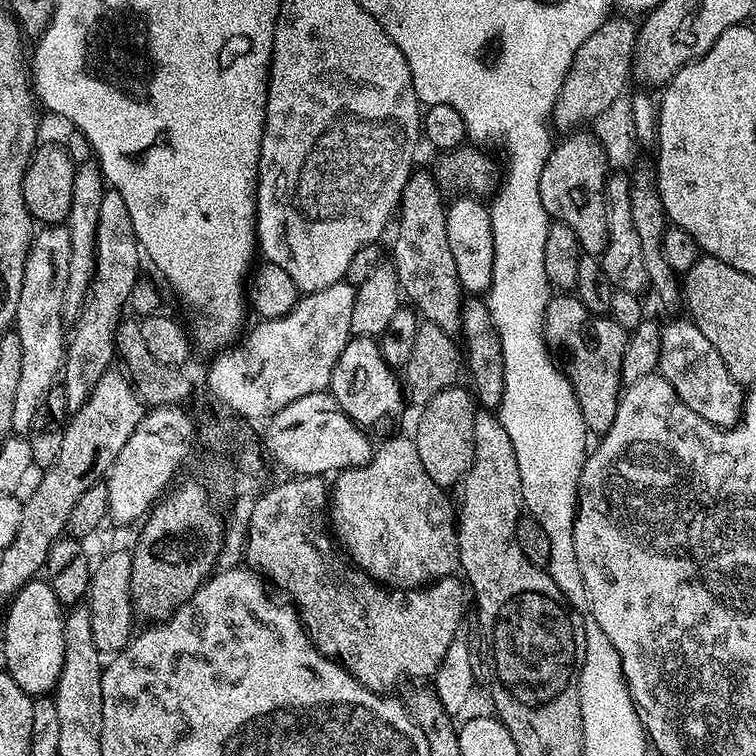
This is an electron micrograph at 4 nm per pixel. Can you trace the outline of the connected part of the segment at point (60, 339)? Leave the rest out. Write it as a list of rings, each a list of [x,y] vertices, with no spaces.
[[[44,226],[32,237],[32,245],[22,274],[22,294],[18,294],[18,310],[14,330],[22,342],[22,371],[14,397],[13,433],[26,434],[42,398],[57,387],[64,371],[66,321],[64,299],[66,282],[70,282],[70,234],[64,226]]]

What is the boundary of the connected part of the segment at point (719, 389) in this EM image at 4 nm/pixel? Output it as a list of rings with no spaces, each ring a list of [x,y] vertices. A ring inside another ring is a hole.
[[[683,319],[665,323],[661,327],[657,371],[670,382],[682,402],[700,418],[705,418],[706,422],[720,428],[731,428],[739,423],[743,415],[743,387],[732,379],[722,362],[722,356],[698,330],[696,324],[691,319]]]

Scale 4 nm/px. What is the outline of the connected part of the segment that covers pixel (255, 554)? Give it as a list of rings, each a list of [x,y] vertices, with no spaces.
[[[292,476],[284,478],[281,484],[276,484],[272,489],[270,487],[264,490],[257,500],[257,505],[254,506],[254,512],[250,517],[248,541],[245,544],[244,560],[247,567],[260,573],[261,577],[273,580],[282,591],[288,592],[287,599],[291,601],[297,612],[300,614],[300,622],[304,626],[308,637],[312,639],[319,652],[323,656],[327,656],[346,669],[354,679],[366,686],[372,692],[381,694],[395,693],[395,688],[409,676],[412,680],[420,680],[416,682],[424,682],[427,678],[435,677],[442,658],[446,658],[446,650],[450,648],[450,642],[461,631],[462,621],[465,619],[464,612],[464,596],[466,600],[466,588],[459,579],[447,578],[438,580],[436,583],[431,583],[427,587],[409,588],[407,590],[393,590],[381,583],[377,583],[368,576],[360,567],[348,568],[348,564],[344,564],[344,560],[340,560],[340,556],[336,556],[336,552],[332,552],[332,544],[328,544],[328,536],[324,536],[324,517],[329,514],[330,505],[330,488],[329,485],[324,485],[326,482],[324,476]]]

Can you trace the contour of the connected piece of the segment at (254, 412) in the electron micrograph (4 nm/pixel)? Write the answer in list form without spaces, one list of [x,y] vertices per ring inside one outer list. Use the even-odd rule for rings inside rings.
[[[347,282],[334,286],[326,286],[326,290],[318,290],[301,295],[296,308],[290,310],[282,318],[273,320],[261,319],[260,325],[249,331],[239,346],[229,346],[219,353],[220,356],[208,368],[208,392],[220,404],[228,404],[229,413],[248,422],[267,421],[282,406],[290,406],[290,402],[298,402],[306,394],[323,392],[332,383],[334,366],[346,350],[352,336],[350,314],[354,314],[356,288]]]

